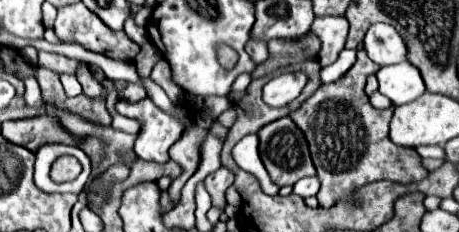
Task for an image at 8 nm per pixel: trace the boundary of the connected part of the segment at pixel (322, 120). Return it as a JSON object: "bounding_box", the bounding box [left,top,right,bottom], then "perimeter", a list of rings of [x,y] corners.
{"bounding_box":[290,50,428,208],"perimeter":[[[360,50],[356,64],[346,72],[346,76],[342,76],[342,80],[322,84],[298,110],[290,114],[310,144],[310,154],[322,182],[320,192],[316,194],[322,208],[334,206],[350,190],[368,182],[390,180],[412,184],[428,176],[428,170],[422,166],[422,158],[414,148],[396,146],[388,138],[388,124],[394,116],[394,106],[376,110],[364,92],[366,78],[378,72],[378,68],[380,66],[366,56],[366,50]]]}

